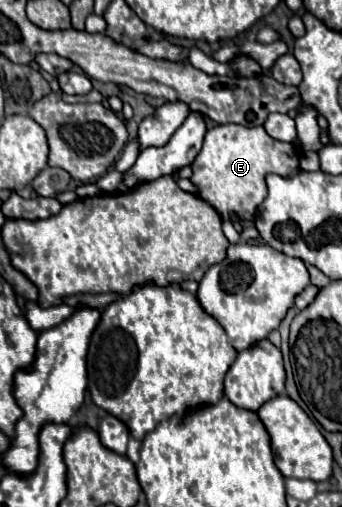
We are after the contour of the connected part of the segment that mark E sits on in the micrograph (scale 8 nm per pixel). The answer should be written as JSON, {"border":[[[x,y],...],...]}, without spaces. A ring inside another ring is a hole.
{"border":[[[218,125],[210,129],[204,137],[204,145],[190,165],[194,175],[192,181],[200,189],[200,197],[208,201],[224,219],[232,213],[244,219],[254,219],[258,205],[266,199],[264,177],[276,173],[282,177],[292,177],[300,171],[298,167],[300,149],[292,143],[272,139],[264,127],[242,127],[242,125]]]}

